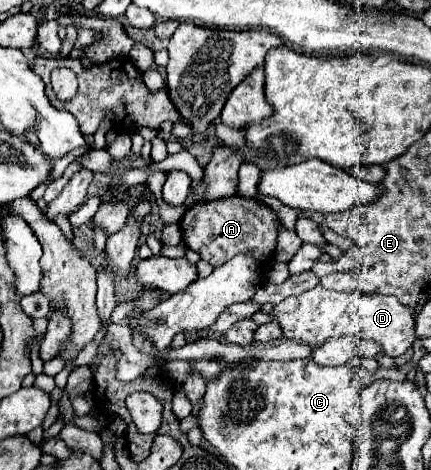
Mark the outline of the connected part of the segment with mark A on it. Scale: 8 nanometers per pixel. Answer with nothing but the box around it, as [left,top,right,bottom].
[180,197,278,267]

